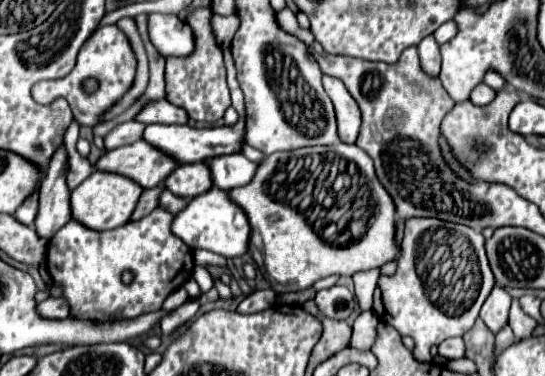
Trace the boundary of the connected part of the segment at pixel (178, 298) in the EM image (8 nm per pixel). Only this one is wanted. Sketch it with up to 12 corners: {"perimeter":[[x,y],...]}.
{"perimeter":[[184,287],[166,297],[162,311],[180,307],[186,299]]}

